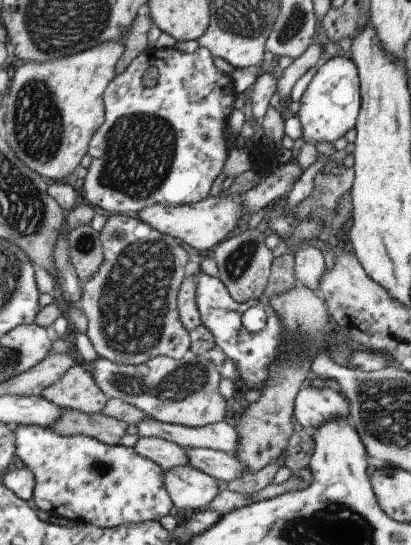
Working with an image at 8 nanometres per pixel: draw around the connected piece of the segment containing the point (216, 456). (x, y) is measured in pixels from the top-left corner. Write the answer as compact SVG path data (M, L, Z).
M207 448L183 450L189 457L189 465L223 484L241 477L245 466L233 455Z

